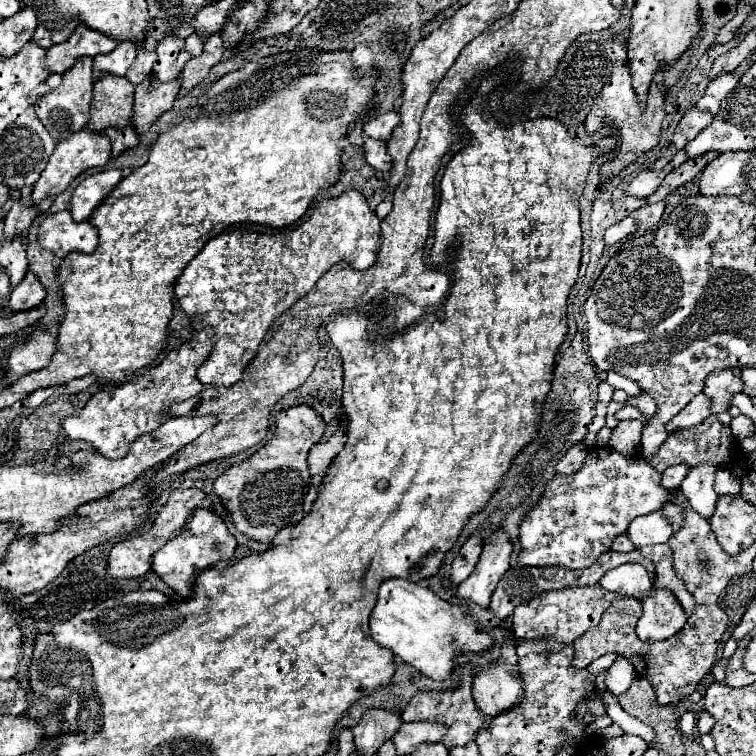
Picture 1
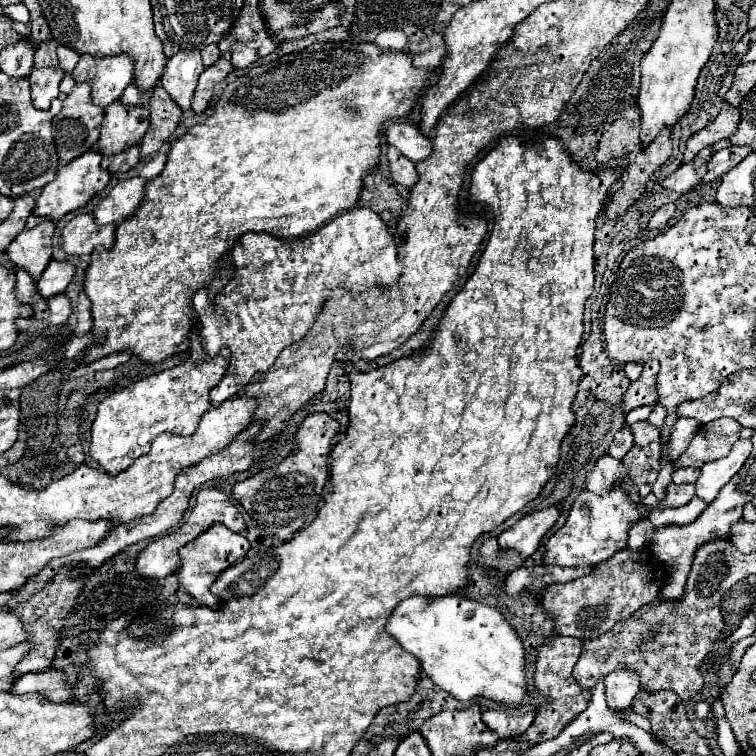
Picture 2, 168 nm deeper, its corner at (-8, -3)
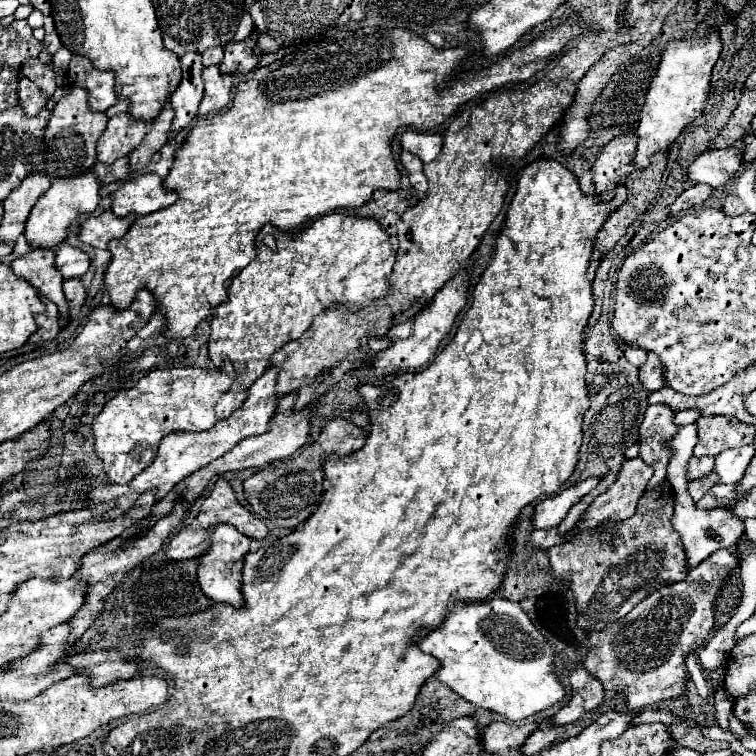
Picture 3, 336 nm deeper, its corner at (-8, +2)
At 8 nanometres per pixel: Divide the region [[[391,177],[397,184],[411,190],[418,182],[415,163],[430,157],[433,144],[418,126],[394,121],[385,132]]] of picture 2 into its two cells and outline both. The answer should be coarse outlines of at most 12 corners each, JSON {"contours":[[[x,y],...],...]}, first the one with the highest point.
{"contours":[[[394,121],[385,139],[413,163],[433,151],[418,126]],[[392,145],[387,160],[392,179],[411,190],[419,179],[415,163]]]}

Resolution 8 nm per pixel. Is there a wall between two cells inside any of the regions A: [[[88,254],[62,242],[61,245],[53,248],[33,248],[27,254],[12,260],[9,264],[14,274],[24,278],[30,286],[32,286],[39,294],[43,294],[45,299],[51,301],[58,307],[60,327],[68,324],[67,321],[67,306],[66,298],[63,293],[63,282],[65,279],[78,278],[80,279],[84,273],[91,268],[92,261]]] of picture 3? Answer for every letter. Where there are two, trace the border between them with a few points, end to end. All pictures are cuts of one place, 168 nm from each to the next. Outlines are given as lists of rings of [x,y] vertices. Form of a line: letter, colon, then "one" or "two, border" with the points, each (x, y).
A: two, border (56, 249), (54, 251), (54, 265), (65, 278)

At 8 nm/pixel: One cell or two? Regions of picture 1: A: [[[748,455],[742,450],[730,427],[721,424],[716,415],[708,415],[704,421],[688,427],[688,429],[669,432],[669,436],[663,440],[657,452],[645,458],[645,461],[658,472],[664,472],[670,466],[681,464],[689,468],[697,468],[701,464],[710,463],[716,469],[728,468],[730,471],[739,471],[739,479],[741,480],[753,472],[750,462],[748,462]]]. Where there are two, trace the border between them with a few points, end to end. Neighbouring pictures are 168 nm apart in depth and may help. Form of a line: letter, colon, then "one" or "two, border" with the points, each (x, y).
A: one

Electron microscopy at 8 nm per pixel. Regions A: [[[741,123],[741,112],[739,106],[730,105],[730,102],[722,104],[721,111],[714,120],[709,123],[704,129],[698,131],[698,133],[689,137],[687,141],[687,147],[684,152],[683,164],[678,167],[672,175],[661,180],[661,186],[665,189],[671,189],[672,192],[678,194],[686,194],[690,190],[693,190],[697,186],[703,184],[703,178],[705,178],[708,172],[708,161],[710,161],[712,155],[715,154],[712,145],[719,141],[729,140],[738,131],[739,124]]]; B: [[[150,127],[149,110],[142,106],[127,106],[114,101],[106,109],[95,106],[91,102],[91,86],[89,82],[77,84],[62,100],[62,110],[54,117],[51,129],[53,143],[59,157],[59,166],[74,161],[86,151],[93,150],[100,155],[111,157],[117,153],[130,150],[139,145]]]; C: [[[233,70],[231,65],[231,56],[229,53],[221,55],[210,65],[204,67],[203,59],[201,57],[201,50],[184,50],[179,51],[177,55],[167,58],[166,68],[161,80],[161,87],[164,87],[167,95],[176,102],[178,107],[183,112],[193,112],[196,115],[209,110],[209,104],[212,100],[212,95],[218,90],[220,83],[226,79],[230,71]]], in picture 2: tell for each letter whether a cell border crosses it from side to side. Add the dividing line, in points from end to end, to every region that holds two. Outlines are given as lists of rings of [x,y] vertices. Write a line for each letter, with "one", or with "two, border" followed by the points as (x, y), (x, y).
A: two, border (710, 147), (702, 148), (688, 162), (683, 163)
B: two, border (104, 109), (99, 136), (91, 149)
C: two, border (205, 67), (197, 79), (190, 105), (191, 111)

